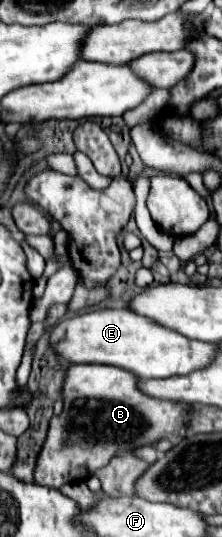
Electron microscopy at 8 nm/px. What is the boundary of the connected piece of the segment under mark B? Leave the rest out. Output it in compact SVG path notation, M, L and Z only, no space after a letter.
M70 365L66 369L66 379L62 387L64 411L60 417L54 417L50 421L48 439L36 465L36 483L60 489L64 483L86 481L96 469L104 467L114 455L132 451L140 445L154 445L158 439L162 439L164 433L184 435L190 405L148 397L138 389L138 381L140 379L134 377L132 373L110 365Z

